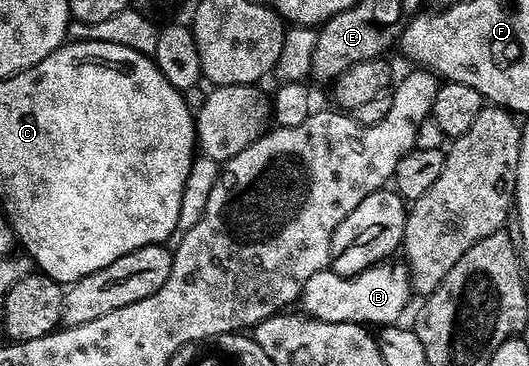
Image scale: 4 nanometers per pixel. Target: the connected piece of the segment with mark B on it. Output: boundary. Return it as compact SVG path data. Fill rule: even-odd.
M386 260L350 278L339 276L328 268L315 272L301 289L299 306L308 317L324 322L360 322L380 328L400 319L397 317L404 312L409 298L409 267L401 260Z

